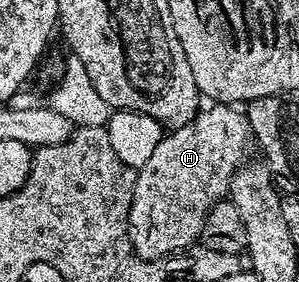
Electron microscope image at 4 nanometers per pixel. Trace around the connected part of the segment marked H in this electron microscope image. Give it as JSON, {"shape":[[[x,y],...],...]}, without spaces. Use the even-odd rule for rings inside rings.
{"shape":[[[210,105],[191,123],[178,127],[174,132],[163,134],[160,145],[144,165],[137,168],[134,196],[130,206],[130,246],[140,259],[165,259],[179,251],[185,251],[198,243],[204,217],[216,204],[227,198],[230,182],[238,168],[243,166],[246,150],[252,147],[250,123],[245,114],[234,105]]]}

